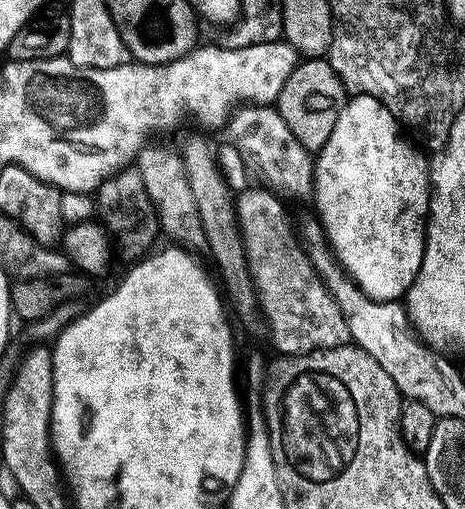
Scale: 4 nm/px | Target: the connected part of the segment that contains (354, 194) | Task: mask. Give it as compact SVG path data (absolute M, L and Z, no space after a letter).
M355 94L343 105L343 110L337 116L337 124L333 124L333 132L329 132L329 138L318 150L313 158L313 195L315 194L315 210L319 213L319 222L323 225L325 241L331 248L332 254L338 260L340 266L347 271L347 275L363 289L371 298L379 302L393 302L402 299L407 289L413 284L417 272L421 268L423 259L423 245L427 242L427 215L429 213L429 162L423 154L414 146L416 143L410 137L403 138L399 119L393 117L389 108L383 102L378 102L368 94Z

